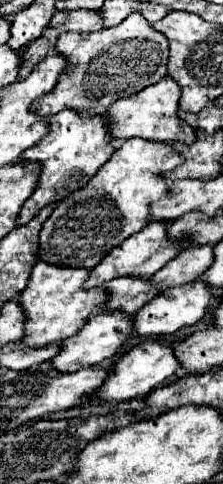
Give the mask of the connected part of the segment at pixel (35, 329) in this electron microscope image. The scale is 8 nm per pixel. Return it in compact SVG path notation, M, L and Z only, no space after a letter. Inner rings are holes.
M37 262L31 270L29 286L19 294L17 302L25 312L25 336L23 344L29 348L39 348L45 344L57 344L61 338L69 338L81 328L87 314L95 314L105 304L105 290L93 288L83 290L83 282L87 280L89 270L83 268L59 268L49 266L45 262Z

